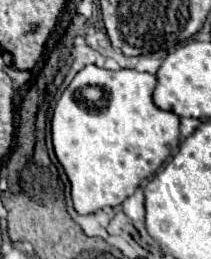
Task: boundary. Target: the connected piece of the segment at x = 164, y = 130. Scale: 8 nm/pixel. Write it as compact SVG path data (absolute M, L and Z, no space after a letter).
M98 66L82 68L70 86L62 92L52 114L52 142L58 162L62 164L70 184L72 202L78 214L94 214L106 206L120 206L142 180L152 176L178 146L180 120L174 112L164 112L154 106L152 90L156 76L136 70L106 70Z

